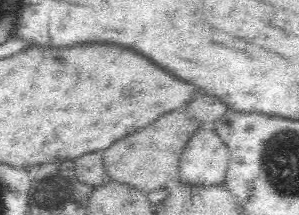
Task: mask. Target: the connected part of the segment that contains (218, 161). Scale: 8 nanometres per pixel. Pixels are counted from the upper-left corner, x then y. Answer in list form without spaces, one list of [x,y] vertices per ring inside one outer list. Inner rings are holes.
[[[205,126],[189,142],[180,158],[180,182],[190,186],[222,185],[230,162],[222,139]]]

